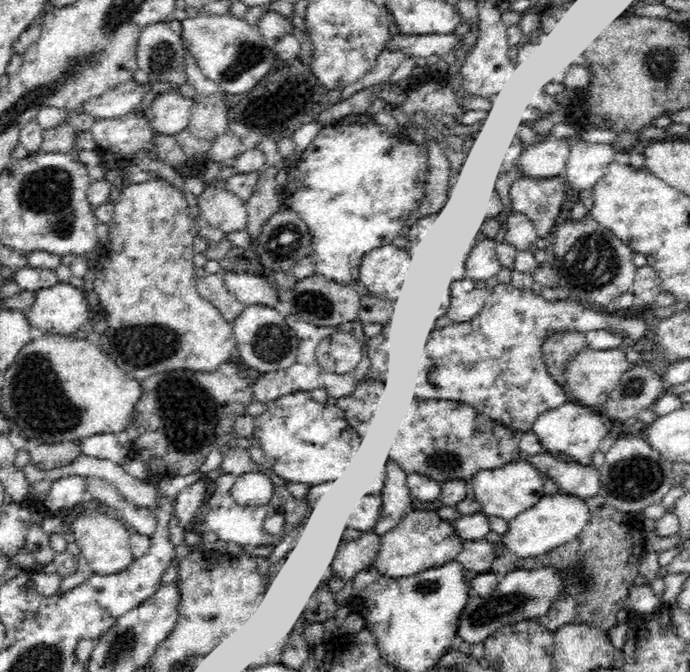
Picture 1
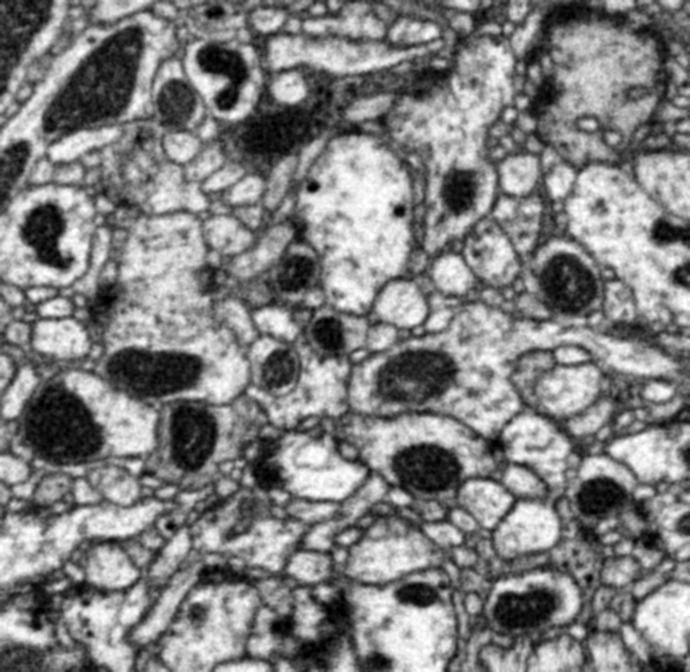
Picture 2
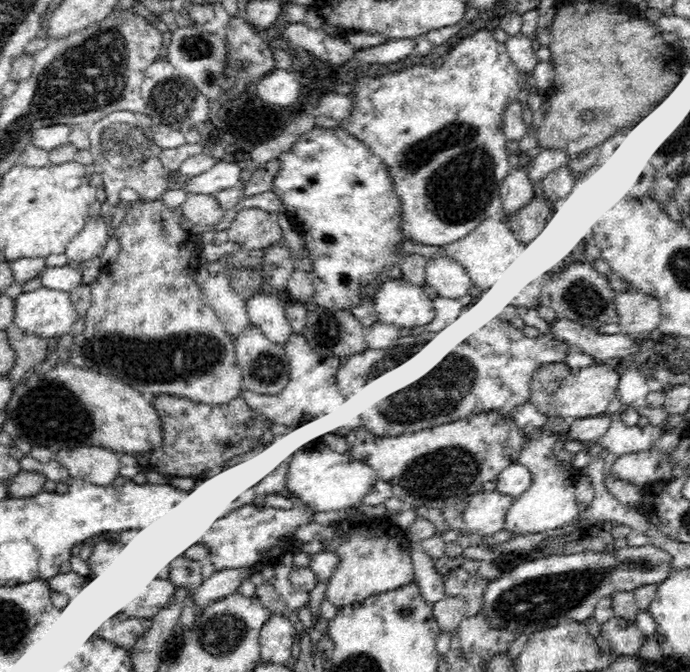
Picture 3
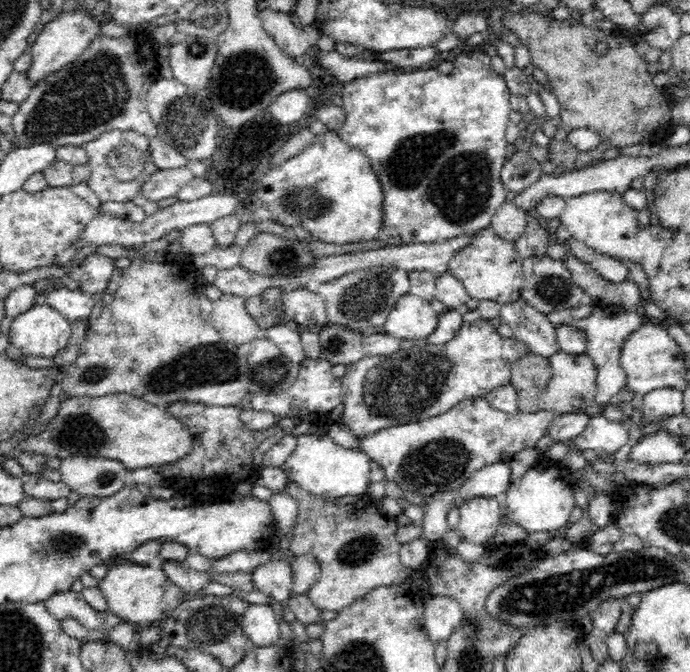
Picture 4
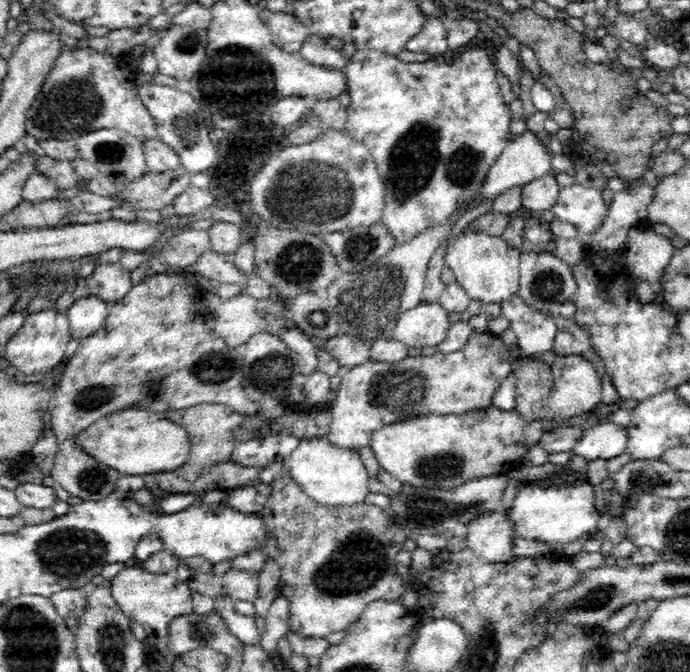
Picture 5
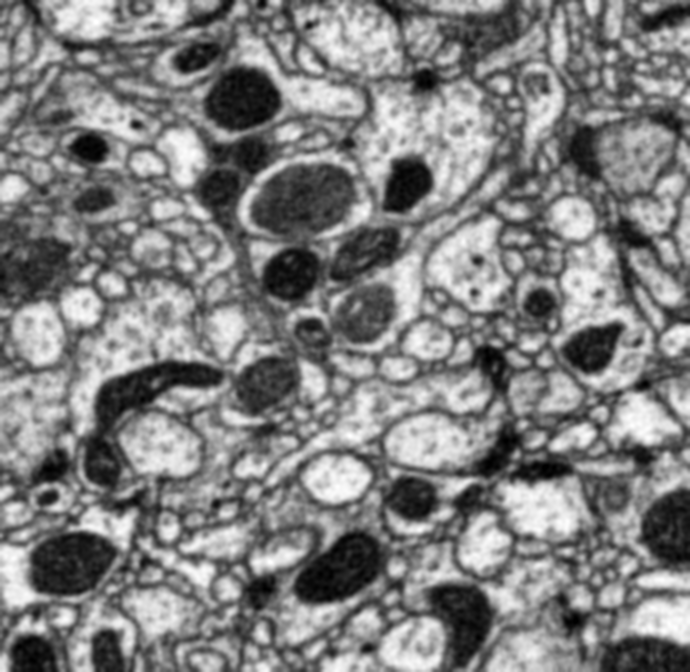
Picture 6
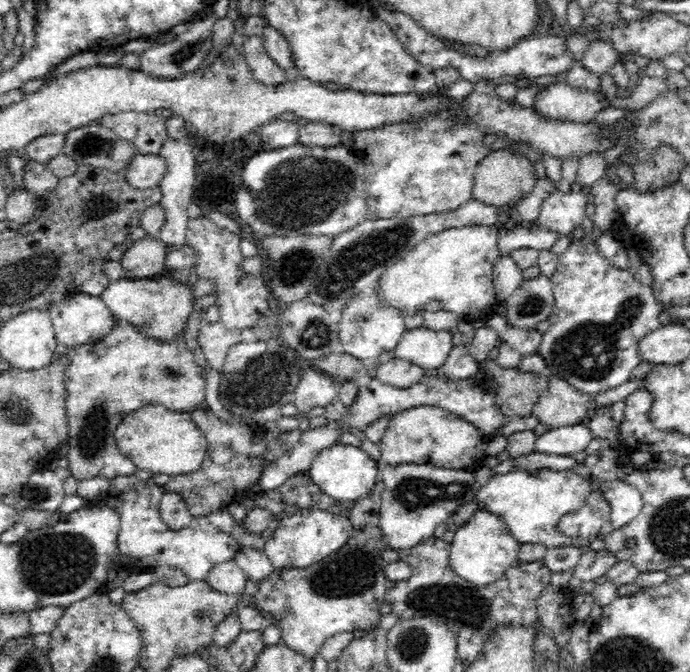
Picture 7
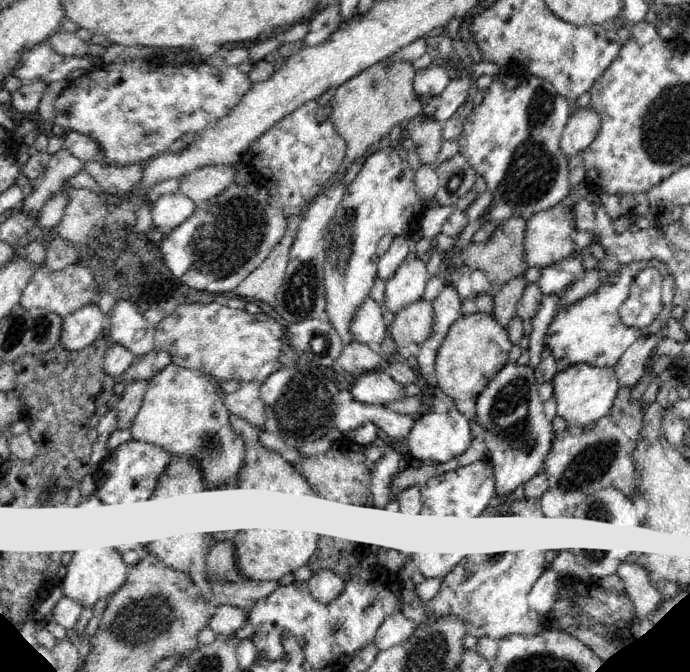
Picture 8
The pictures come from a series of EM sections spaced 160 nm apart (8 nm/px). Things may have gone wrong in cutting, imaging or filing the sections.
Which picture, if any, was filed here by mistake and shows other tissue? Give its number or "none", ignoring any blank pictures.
none

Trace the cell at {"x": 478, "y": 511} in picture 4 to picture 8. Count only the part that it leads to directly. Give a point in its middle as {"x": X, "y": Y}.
{"x": 585, "y": 394}

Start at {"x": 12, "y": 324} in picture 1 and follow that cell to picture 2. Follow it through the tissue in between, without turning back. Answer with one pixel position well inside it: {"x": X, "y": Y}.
{"x": 13, "y": 403}

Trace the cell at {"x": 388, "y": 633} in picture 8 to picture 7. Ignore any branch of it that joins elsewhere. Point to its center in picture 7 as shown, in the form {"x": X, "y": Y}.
{"x": 227, "y": 578}

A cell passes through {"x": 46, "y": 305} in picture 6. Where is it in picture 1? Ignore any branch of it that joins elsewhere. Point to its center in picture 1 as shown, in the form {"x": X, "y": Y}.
{"x": 62, "y": 310}

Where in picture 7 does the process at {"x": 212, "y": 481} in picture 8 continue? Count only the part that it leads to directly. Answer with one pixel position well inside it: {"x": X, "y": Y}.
{"x": 160, "y": 310}

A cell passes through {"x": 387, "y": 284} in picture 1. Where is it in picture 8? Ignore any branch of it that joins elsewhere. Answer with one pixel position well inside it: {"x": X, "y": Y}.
{"x": 411, "y": 280}

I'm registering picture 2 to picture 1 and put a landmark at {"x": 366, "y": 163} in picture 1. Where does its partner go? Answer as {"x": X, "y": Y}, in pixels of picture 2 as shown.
{"x": 376, "y": 182}

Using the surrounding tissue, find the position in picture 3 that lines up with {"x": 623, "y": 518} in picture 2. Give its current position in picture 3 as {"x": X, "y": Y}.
{"x": 640, "y": 507}

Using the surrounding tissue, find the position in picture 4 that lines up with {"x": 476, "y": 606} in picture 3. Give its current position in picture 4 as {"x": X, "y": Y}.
{"x": 473, "y": 603}

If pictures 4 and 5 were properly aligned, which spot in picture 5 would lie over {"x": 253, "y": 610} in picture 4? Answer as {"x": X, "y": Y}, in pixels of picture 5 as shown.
{"x": 243, "y": 620}

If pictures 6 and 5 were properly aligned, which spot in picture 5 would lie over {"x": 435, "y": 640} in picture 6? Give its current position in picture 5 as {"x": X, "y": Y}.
{"x": 449, "y": 656}

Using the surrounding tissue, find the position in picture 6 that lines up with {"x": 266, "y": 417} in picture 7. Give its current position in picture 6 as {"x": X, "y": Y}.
{"x": 265, "y": 420}

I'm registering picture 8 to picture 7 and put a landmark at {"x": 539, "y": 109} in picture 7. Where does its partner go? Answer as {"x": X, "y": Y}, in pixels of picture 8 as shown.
{"x": 360, "y": 17}

